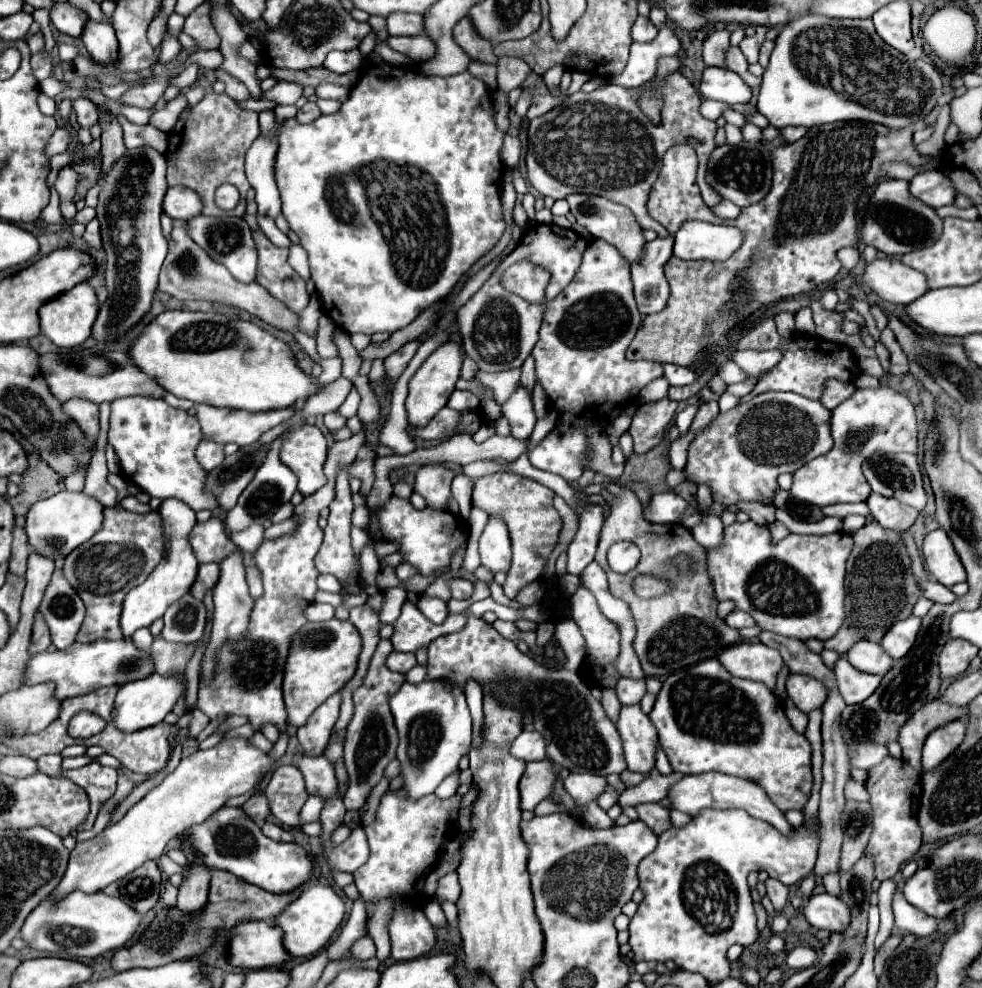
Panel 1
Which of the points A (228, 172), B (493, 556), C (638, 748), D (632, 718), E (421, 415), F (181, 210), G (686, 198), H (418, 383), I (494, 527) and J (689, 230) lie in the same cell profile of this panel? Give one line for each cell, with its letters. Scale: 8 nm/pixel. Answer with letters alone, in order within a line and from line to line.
A
B I
C D
E H
F
G
J

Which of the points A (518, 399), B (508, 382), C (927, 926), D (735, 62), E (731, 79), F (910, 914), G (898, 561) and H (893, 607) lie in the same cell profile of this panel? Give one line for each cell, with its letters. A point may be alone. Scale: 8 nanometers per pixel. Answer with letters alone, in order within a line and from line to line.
A
B
C F
D
E
G H

